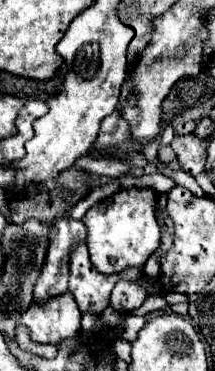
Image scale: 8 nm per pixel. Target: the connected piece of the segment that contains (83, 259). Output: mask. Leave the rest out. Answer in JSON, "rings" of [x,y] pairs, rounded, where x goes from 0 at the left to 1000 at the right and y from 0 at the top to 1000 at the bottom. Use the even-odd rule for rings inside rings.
{"rings":[[[358,660],[330,682],[330,747],[321,747],[321,784],[340,790],[377,838],[442,838],[470,844],[507,822],[516,779],[563,752],[637,752],[665,730],[591,725],[553,741],[470,741],[405,682],[405,660]]]}

